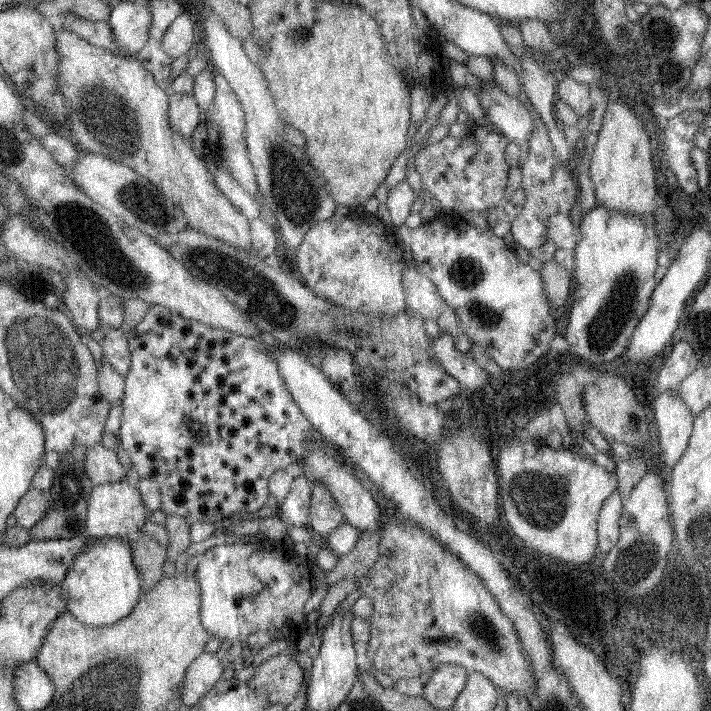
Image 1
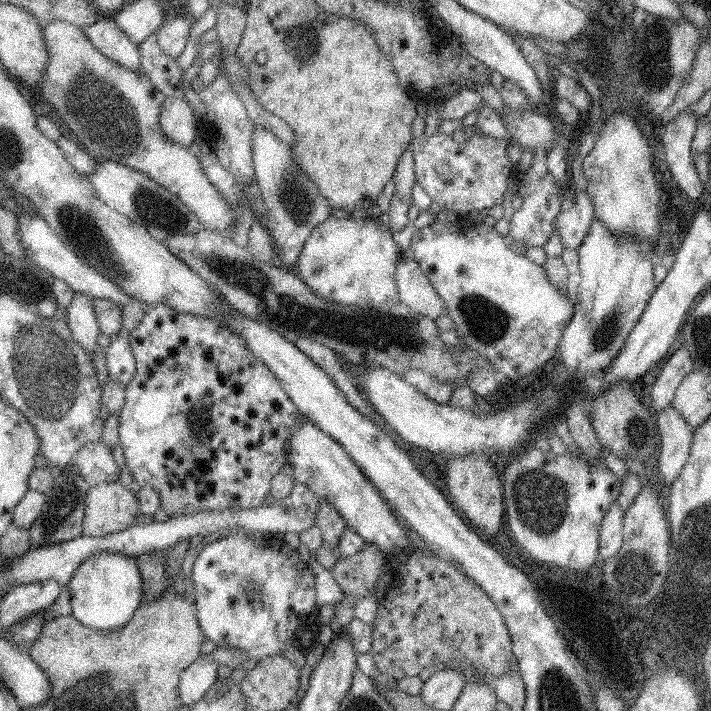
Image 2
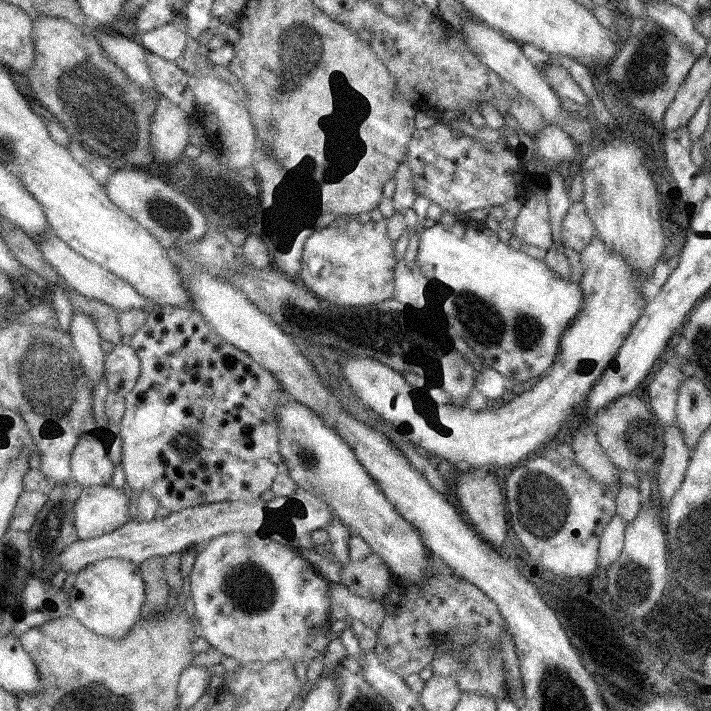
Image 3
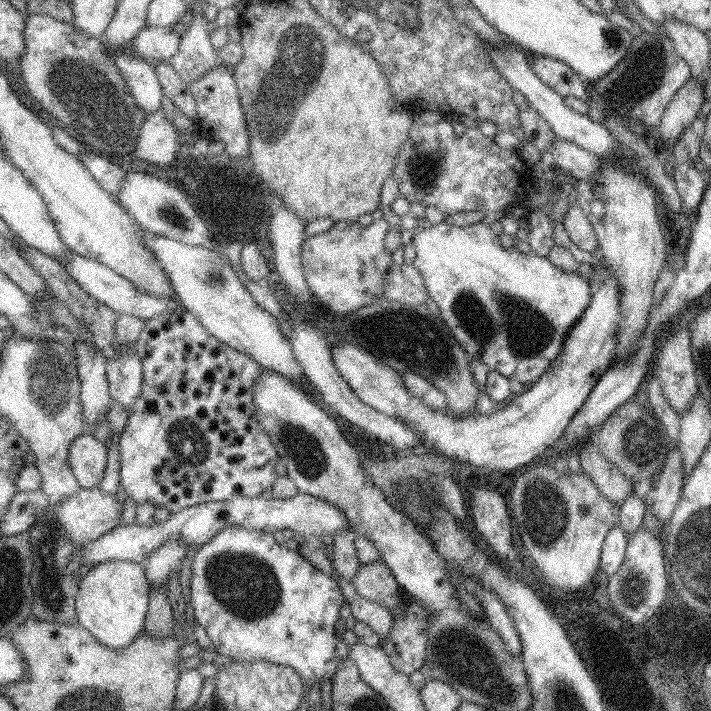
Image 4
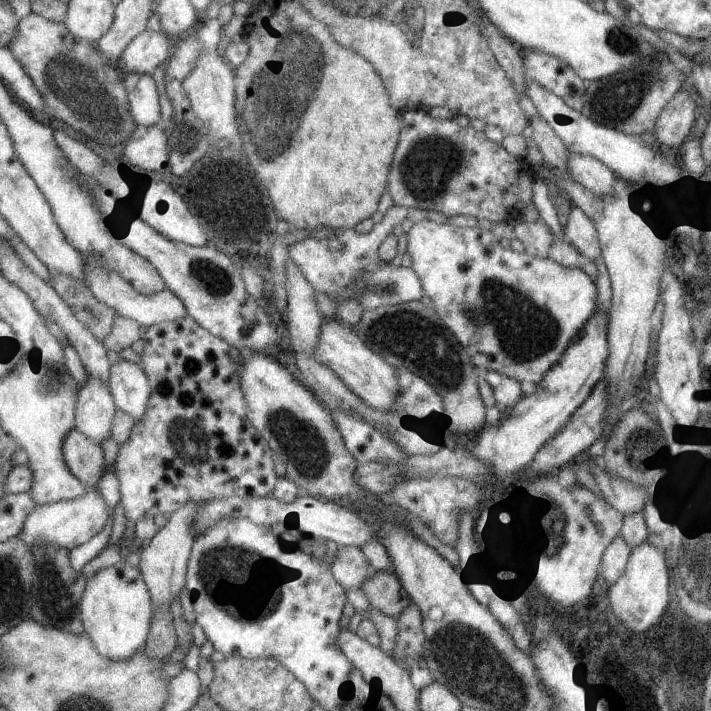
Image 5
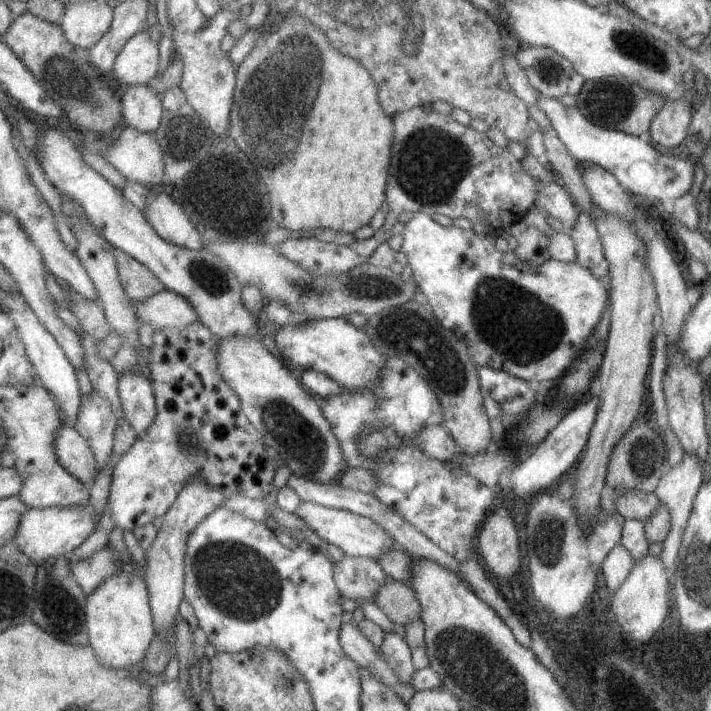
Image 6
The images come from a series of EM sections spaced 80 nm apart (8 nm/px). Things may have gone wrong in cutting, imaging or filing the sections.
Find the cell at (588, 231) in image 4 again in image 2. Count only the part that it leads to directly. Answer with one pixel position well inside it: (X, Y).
(572, 226)

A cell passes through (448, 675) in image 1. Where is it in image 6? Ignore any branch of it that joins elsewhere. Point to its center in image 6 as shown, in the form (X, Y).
(435, 709)

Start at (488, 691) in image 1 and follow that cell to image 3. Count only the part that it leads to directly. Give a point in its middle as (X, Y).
(472, 710)

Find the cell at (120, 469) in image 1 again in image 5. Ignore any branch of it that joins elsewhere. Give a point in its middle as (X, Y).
(87, 460)

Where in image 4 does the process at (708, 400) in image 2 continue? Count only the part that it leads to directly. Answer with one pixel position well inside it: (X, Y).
(696, 426)

